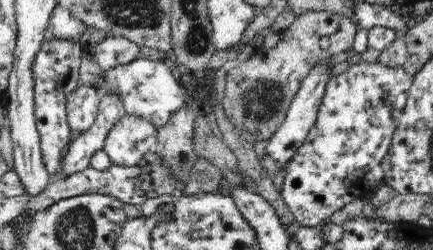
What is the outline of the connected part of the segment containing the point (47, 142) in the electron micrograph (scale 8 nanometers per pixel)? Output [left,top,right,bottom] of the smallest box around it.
[31,39,85,179]

